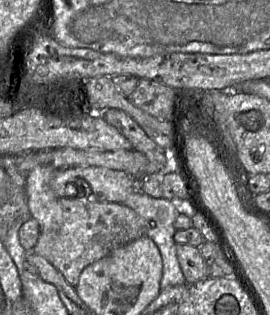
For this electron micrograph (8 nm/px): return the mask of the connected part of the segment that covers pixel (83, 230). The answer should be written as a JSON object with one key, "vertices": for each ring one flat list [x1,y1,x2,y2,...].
{"vertices":[[61,198,58,202,62,211,59,230,40,233,32,251,51,263,74,287,86,266,103,258,116,247,146,235,147,223,123,203,81,198]]}

